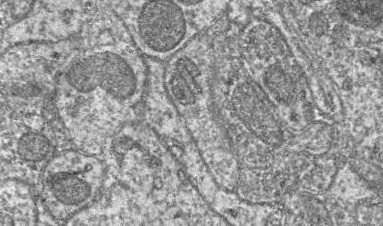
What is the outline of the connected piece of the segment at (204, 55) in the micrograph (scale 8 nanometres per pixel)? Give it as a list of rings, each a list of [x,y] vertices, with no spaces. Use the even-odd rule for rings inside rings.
[[[204,33],[195,36],[165,62],[165,88],[215,182],[225,190],[235,191],[239,164],[212,104],[212,38]]]

